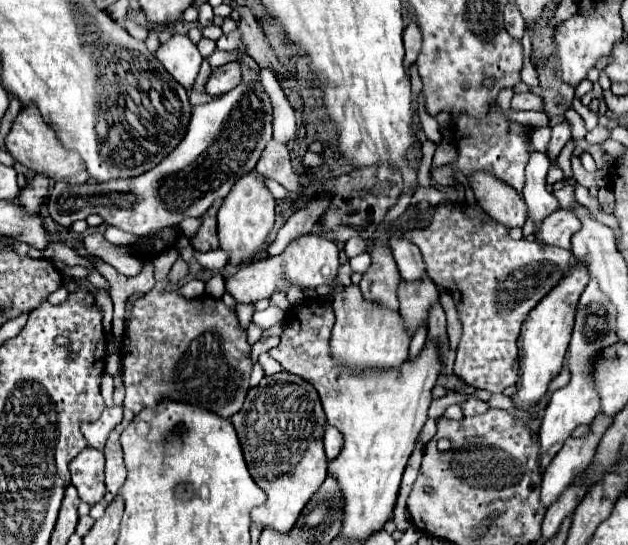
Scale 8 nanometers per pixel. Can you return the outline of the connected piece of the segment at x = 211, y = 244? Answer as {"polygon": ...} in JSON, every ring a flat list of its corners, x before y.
{"polygon":[[216,201,210,211,206,211,206,215,202,217,202,225,198,229,198,233,192,237,192,247,196,251,216,251,218,249,218,235,216,235,216,213,220,209,222,201]]}

